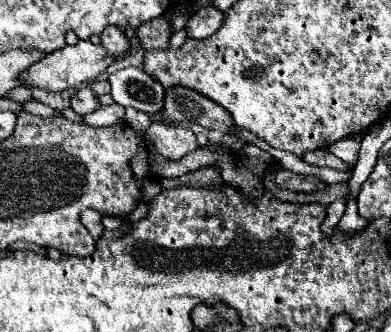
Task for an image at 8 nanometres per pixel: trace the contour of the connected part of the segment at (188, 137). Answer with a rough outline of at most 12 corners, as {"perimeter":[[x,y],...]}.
{"perimeter":[[153,122],[145,134],[149,150],[181,160],[199,148],[183,126]]}

